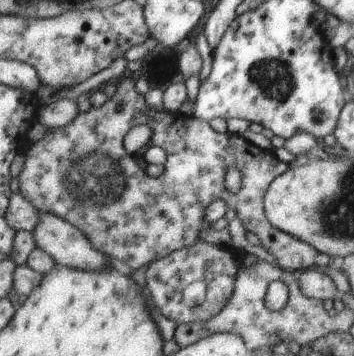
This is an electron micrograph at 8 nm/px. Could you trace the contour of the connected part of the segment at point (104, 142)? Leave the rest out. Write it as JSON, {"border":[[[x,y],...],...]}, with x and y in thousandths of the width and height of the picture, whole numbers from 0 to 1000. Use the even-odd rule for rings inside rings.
{"border":[[[350,216],[316,267],[282,301],[260,298],[251,312],[229,312],[181,357],[133,360],[124,385],[105,399],[79,402],[71,455],[54,486],[54,542],[105,587],[107,596],[144,598],[198,624],[220,640],[280,708],[305,725],[325,722],[384,758],[421,744],[435,730],[469,722],[489,705],[545,691],[562,674],[565,652],[602,640],[602,626],[579,615],[585,581],[613,559],[633,562],[641,581],[669,593],[695,649],[712,649],[737,688],[774,722],[794,753],[816,761],[876,750],[952,744],[952,728],[924,719],[881,688],[816,654],[777,640],[749,607],[743,565],[760,520],[797,492],[816,461],[780,444],[760,419],[718,410],[684,379],[610,371],[585,340],[554,334],[545,323],[449,315],[410,287],[410,267],[384,256],[381,228]],[[418,348],[432,362],[421,410],[446,407],[469,427],[463,480],[446,497],[427,497],[384,478],[384,444],[401,427],[362,430],[350,413],[350,382],[370,357]],[[644,472],[675,475],[681,517],[667,542],[647,539],[636,522],[633,483]]]}

